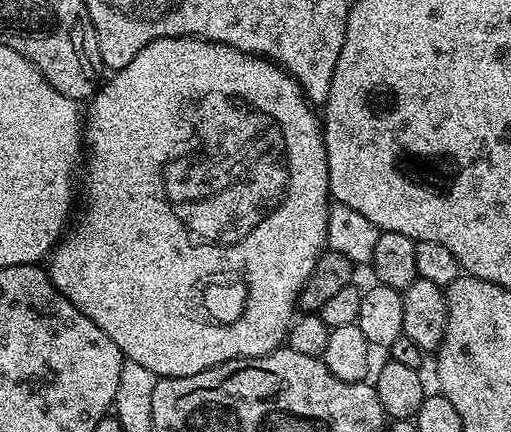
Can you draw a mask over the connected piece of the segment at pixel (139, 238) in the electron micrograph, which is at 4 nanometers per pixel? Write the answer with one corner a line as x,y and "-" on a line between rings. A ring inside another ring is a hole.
167,36
150,42
138,54
134,54
126,66
115,69
112,76
96,89
86,108
84,144
86,159
82,164
84,176
84,209
75,217
74,223
60,237
60,243
52,249
46,260
46,271
52,285
63,294
118,350
125,360
146,366
158,378
166,376
189,376
207,368
225,364
227,360
245,360
251,356
265,356
285,343
289,327
298,308
300,292
311,276
321,252
328,243
328,167
326,166
326,146
321,121
314,113
300,88
300,83
284,71
279,64
238,50
217,40
201,40
198,36
-
76,224
76,225
75,225
-
230,266
239,271
249,269
254,282
264,287
264,312
246,314
242,326
235,322
233,328
224,330
232,340
202,340
202,328
197,328
188,312
188,300
192,287
199,279
217,268
-
293,311
293,312
292,312
-
206,344
224,348
202,348

